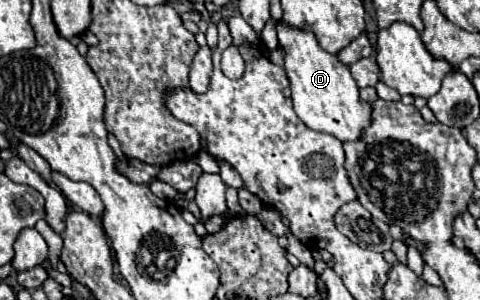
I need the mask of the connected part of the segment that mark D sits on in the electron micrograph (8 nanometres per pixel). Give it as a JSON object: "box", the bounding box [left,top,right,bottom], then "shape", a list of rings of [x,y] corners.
{"box":[278,22,372,142],"shape":[[[282,22],[278,28],[278,44],[284,48],[284,68],[290,78],[294,110],[298,118],[312,130],[332,134],[340,142],[362,138],[362,130],[372,124],[372,106],[358,94],[358,86],[350,70],[334,56],[322,50],[312,32],[292,30]]]}

